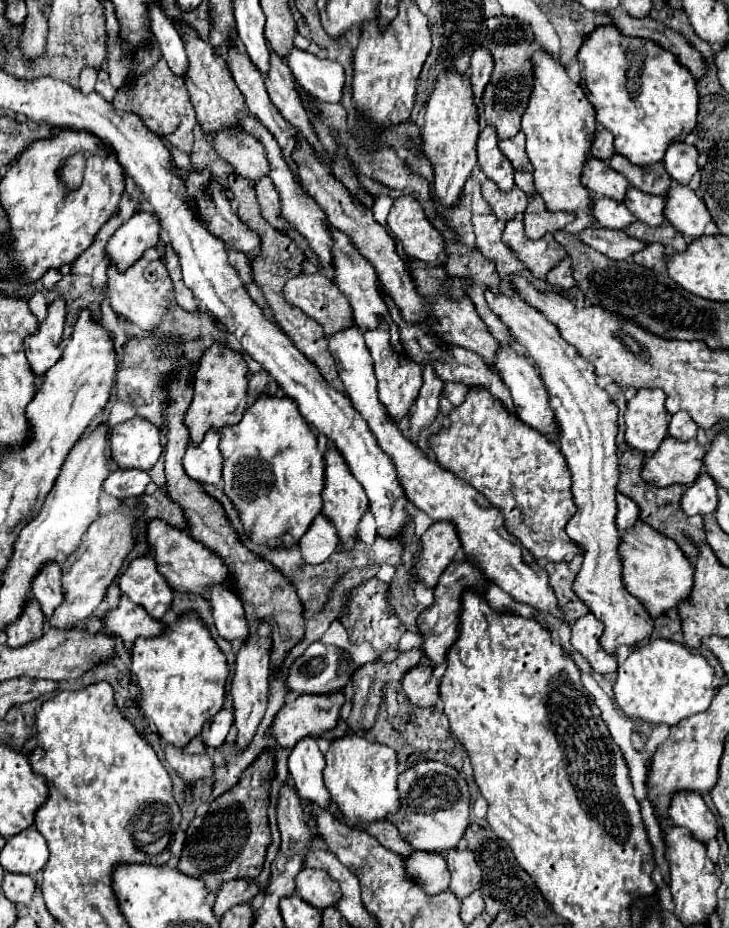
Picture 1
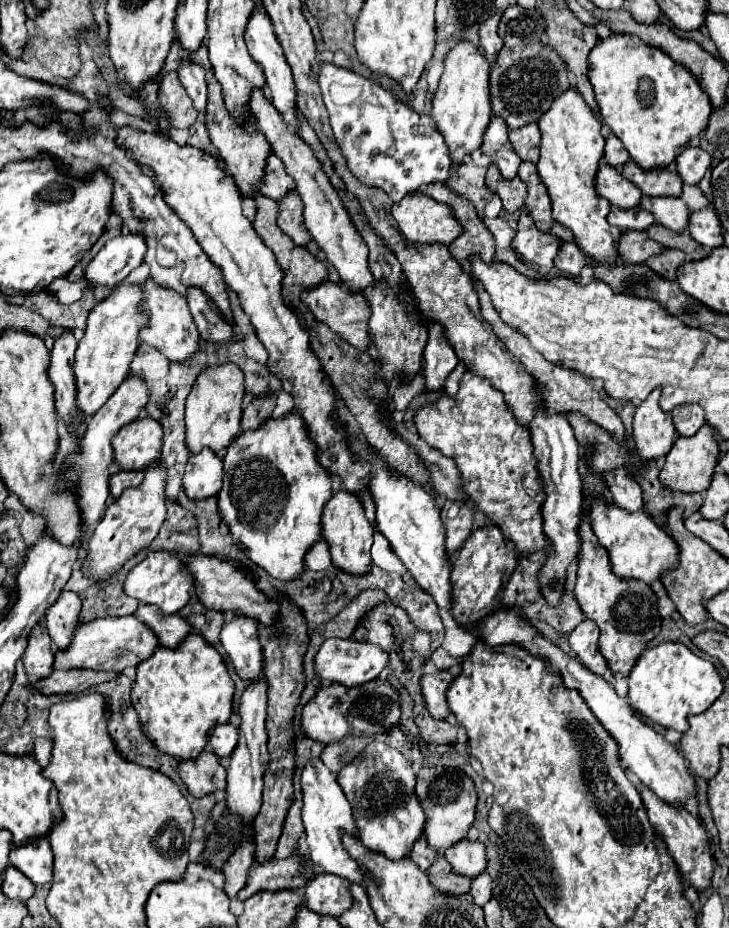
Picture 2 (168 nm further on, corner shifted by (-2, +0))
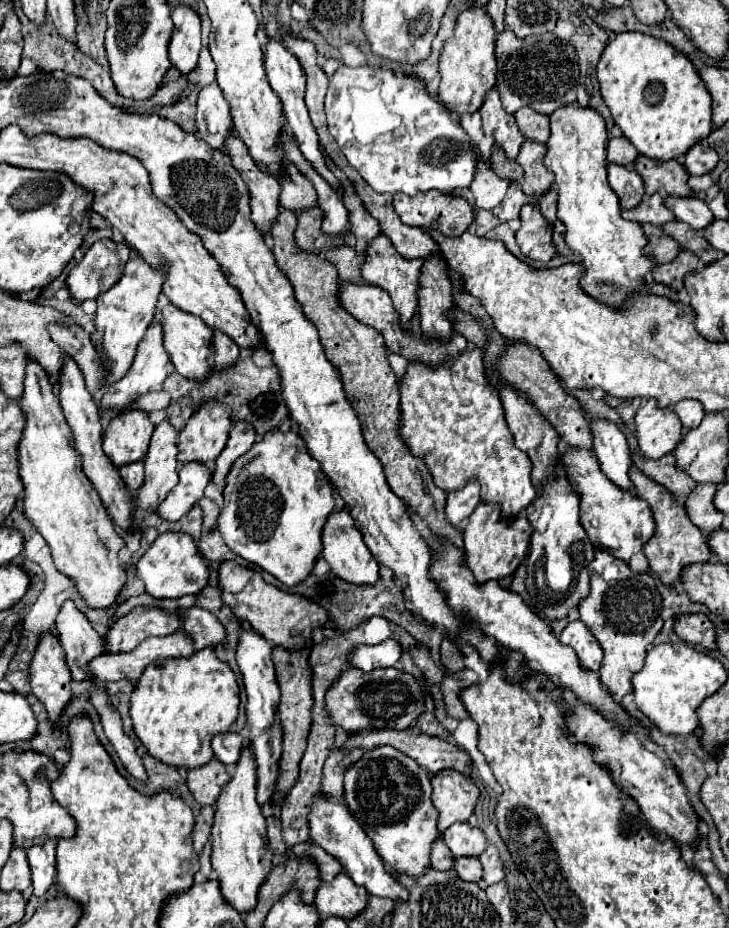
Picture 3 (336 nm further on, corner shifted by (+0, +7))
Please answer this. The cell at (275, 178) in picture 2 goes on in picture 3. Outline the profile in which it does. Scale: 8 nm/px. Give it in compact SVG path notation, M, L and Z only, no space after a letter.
M292 165L286 167L290 173L280 181L282 185L282 193L280 193L280 205L300 213L306 211L310 207L318 205L318 195L312 183L308 183L308 179L298 173L298 169L292 169Z

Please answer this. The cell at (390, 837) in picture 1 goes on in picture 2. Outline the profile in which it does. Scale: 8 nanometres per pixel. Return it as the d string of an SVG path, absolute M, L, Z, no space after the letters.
M420 838L418 842L414 842L414 846L410 850L412 862L416 862L420 866L420 870L424 870L424 872L430 868L430 864L434 862L436 856L438 856L438 852L434 848L430 848L424 838Z

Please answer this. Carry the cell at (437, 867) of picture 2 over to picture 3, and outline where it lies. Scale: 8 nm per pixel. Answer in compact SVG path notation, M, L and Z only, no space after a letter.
M458 857L454 871L460 873L460 879L464 881L480 881L484 875L482 863L478 857Z

